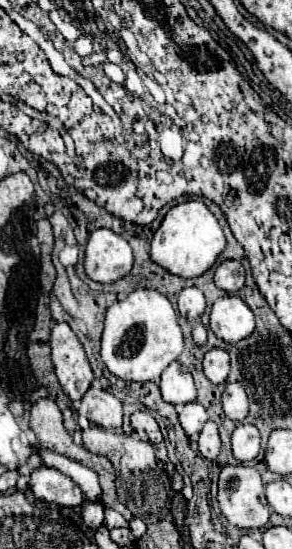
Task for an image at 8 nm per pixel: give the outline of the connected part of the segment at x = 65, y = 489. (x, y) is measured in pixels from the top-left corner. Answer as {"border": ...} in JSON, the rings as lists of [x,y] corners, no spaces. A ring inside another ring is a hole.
{"border":[[[45,465],[31,473],[29,487],[37,499],[57,503],[61,507],[77,507],[82,505],[85,499],[85,493],[71,477]]]}

